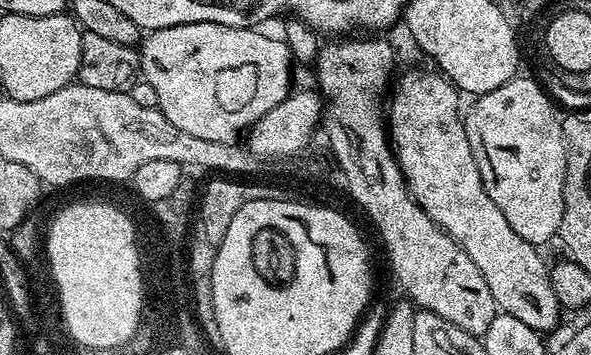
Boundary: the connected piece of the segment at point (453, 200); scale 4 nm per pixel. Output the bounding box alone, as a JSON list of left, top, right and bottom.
[388,70,560,334]

